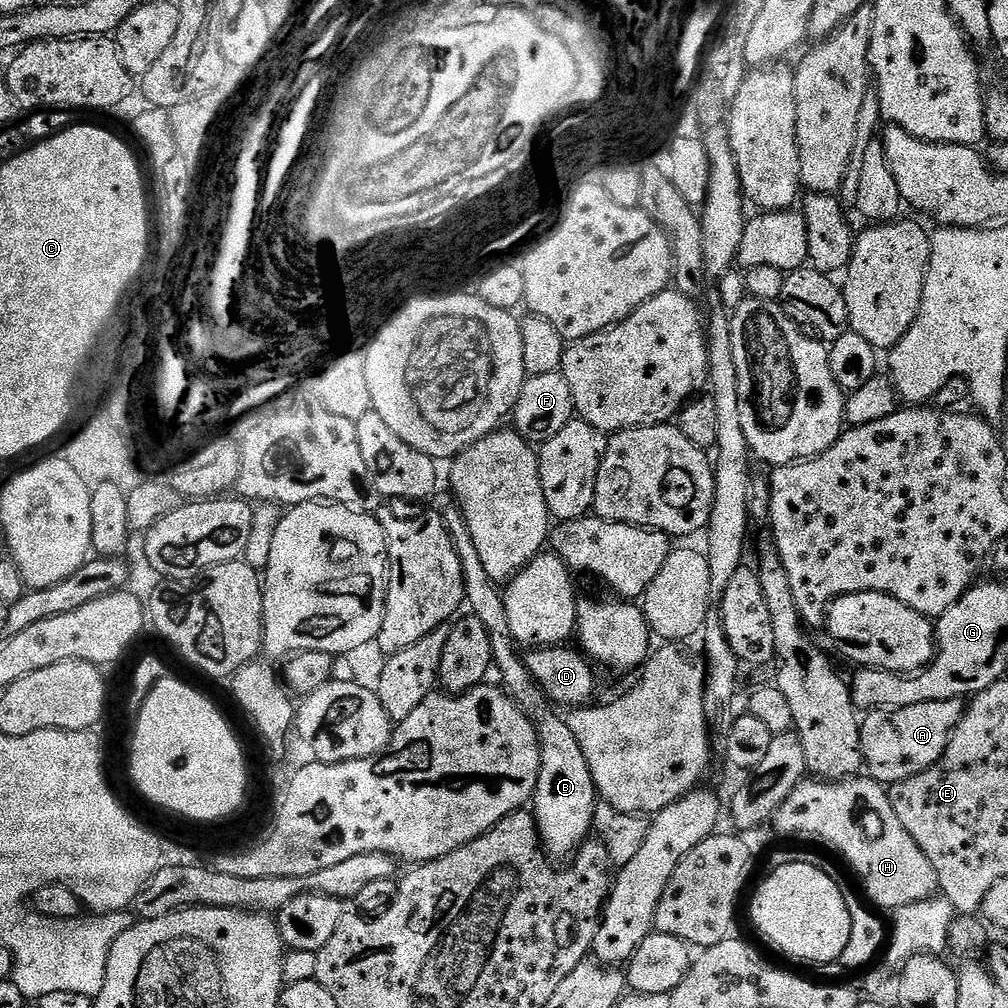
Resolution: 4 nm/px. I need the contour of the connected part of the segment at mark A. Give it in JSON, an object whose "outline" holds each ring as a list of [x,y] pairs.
{"outline":[[[935,700],[934,702],[918,702],[918,706],[869,711],[863,717],[860,726],[860,741],[867,775],[880,784],[891,786],[914,778],[914,774],[922,774],[922,770],[930,770],[930,766],[934,766],[938,758],[942,758],[950,742],[950,734],[954,726],[958,726],[960,715],[964,713],[964,710],[965,705],[959,700]]]}

